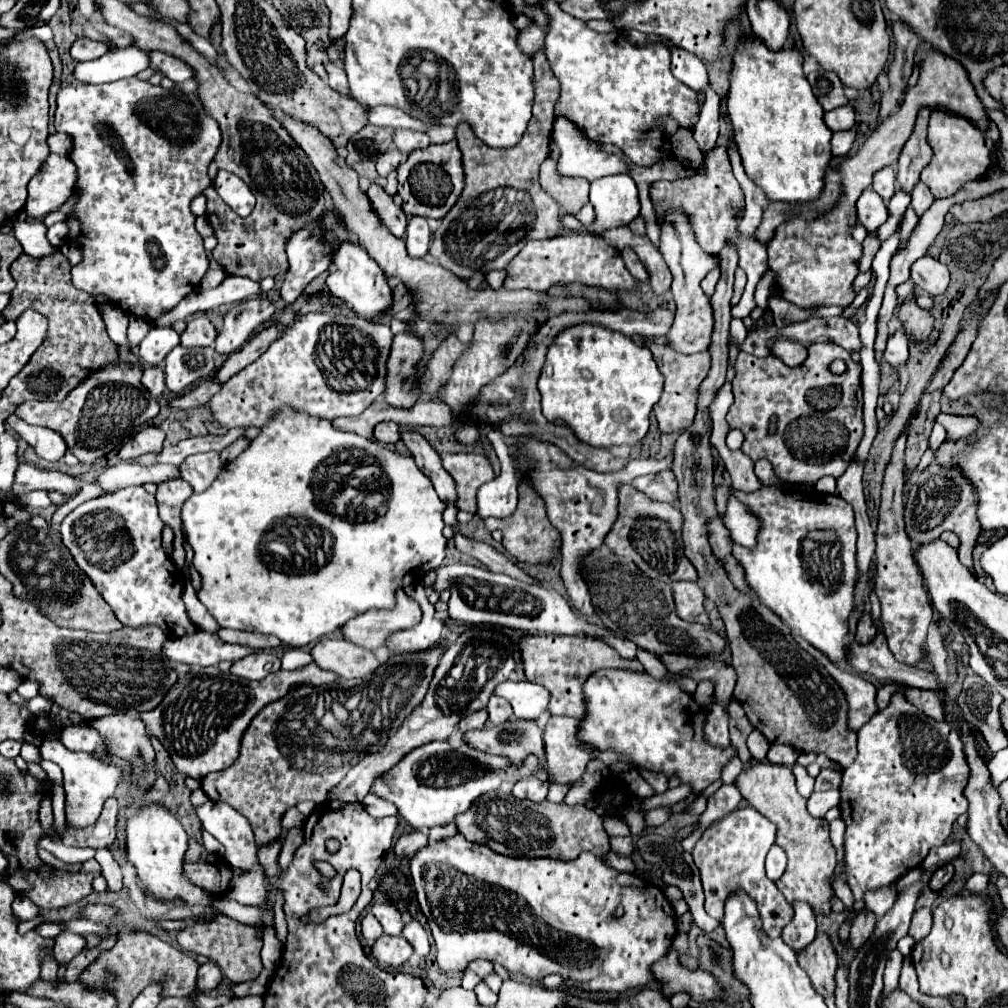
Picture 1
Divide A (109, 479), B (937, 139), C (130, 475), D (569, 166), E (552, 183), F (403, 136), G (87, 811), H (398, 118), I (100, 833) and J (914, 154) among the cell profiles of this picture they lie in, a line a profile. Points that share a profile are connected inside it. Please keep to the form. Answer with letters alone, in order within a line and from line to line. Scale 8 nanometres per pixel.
A C
B
D
E
F
G
H
I
J

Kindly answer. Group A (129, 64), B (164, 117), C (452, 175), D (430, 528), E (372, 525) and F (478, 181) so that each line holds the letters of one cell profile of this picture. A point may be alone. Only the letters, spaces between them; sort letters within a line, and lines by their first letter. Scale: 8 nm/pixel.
A
B
C
D E
F

